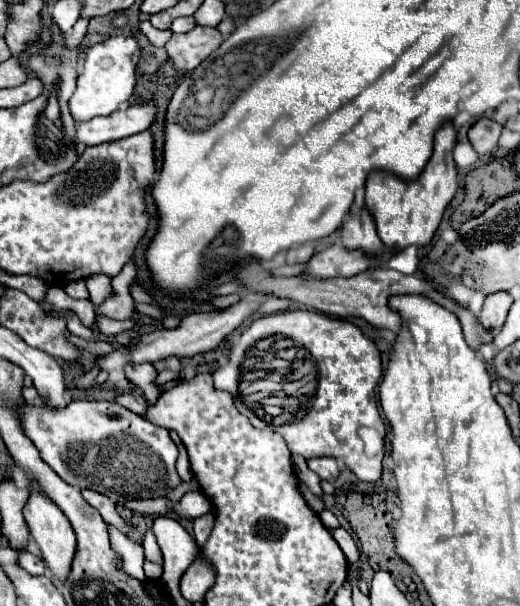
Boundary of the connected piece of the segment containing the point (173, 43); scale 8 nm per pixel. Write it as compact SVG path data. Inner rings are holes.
M195 26L187 34L173 34L165 48L175 68L191 72L219 46L221 46L221 32L217 28Z

